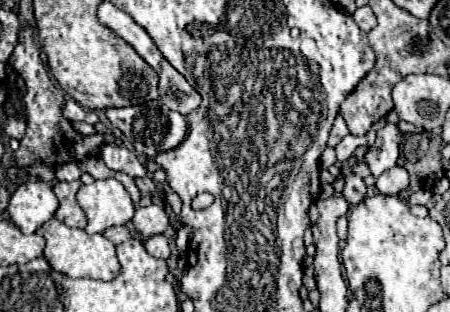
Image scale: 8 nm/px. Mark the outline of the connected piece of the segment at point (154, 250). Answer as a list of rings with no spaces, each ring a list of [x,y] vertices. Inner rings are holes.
[[[154,235],[144,245],[146,245],[146,251],[152,257],[158,257],[158,259],[168,259],[170,257],[170,245],[168,245],[168,239],[164,235]]]

